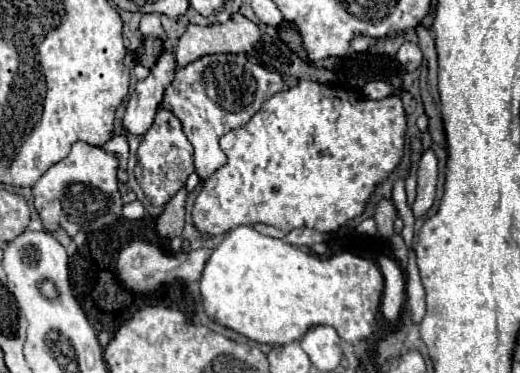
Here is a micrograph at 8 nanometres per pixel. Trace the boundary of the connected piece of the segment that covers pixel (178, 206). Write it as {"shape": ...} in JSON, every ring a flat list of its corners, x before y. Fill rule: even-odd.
{"shape":[[182,188,182,190,164,206,164,212,162,212,162,216,158,218,158,224,156,224,158,234,162,234,162,236,166,236,166,238,176,238,176,236,182,234,186,198,188,198,188,190]]}

